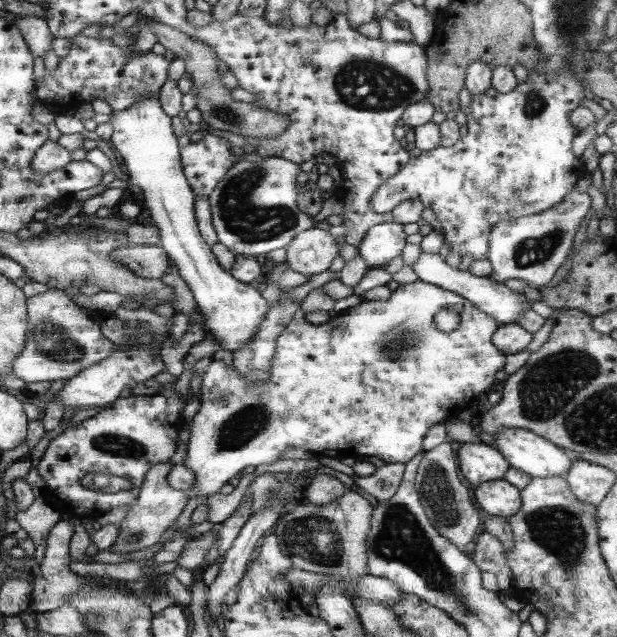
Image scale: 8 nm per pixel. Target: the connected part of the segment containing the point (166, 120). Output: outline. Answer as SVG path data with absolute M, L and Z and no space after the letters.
M146 96L122 112L112 112L114 132L108 141L122 157L129 183L143 190L142 206L148 208L159 232L159 246L179 269L191 287L194 301L202 315L208 338L219 342L222 350L231 352L246 347L268 315L268 301L247 282L226 271L199 232L195 213L195 192L183 172L182 151L174 133L172 118L163 110L161 99Z

